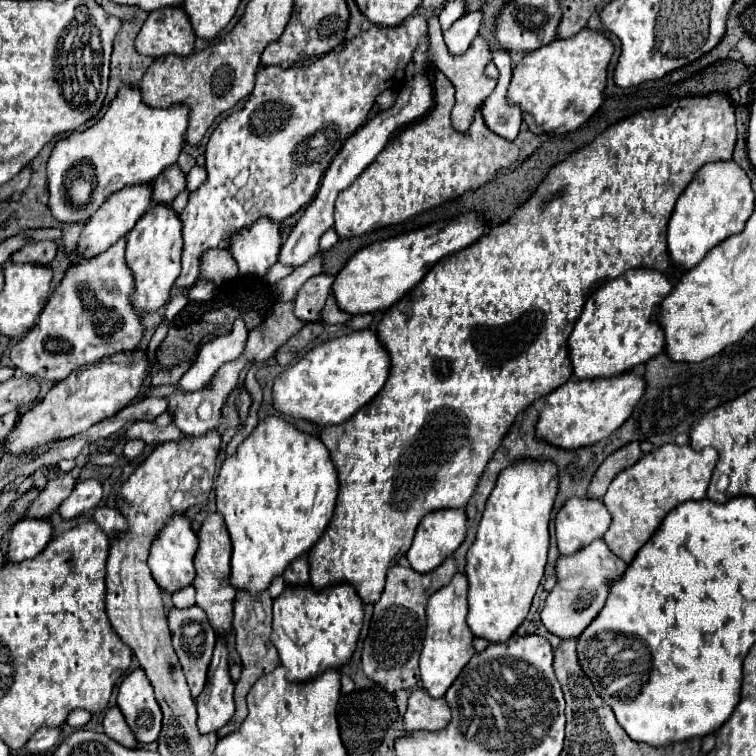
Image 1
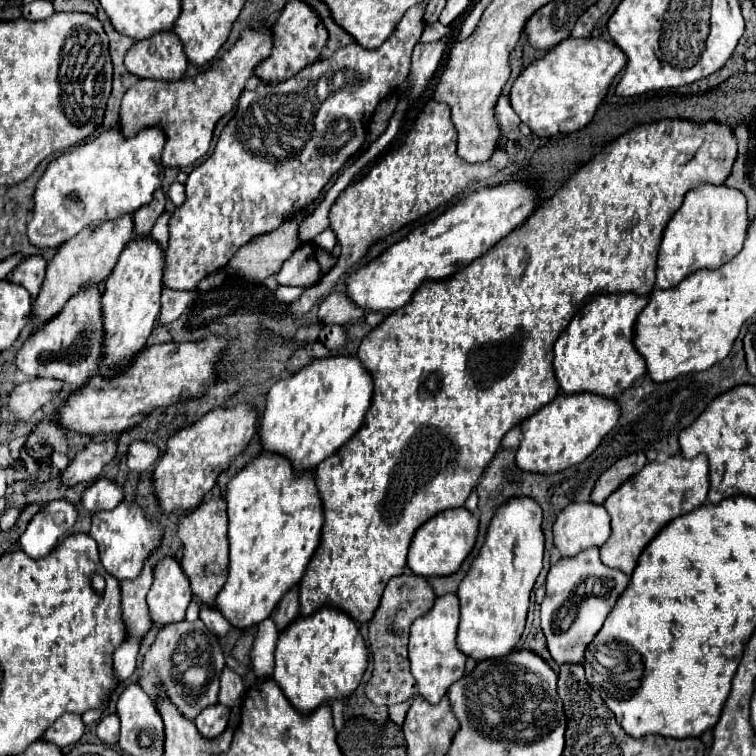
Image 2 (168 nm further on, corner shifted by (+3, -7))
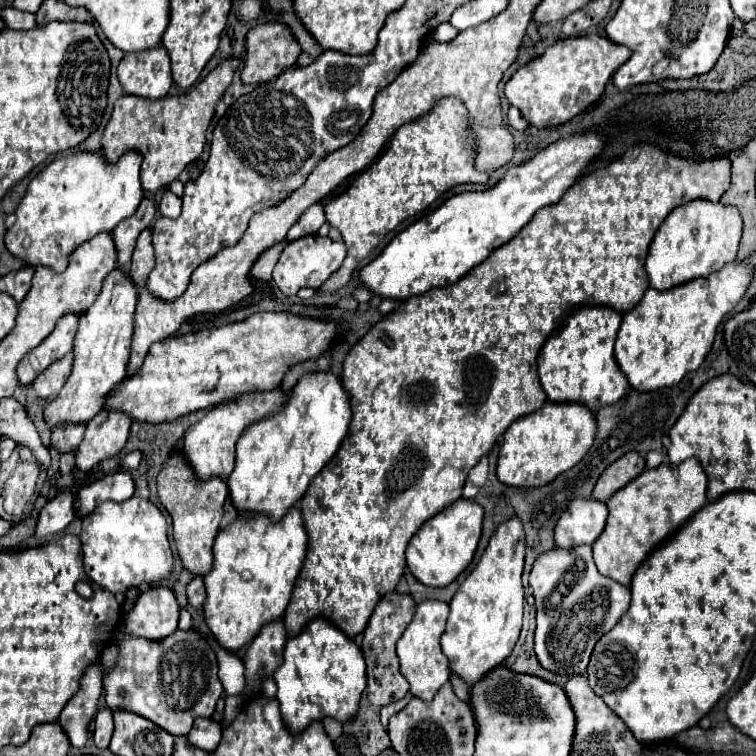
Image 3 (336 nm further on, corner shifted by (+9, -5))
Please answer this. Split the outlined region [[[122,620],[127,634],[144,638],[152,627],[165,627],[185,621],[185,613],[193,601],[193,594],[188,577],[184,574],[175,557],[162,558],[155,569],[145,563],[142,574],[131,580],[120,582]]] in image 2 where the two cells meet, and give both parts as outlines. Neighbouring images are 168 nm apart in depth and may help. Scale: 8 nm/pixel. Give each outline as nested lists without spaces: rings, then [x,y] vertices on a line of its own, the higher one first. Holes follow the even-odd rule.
[[[175,557],[162,558],[153,570],[153,582],[146,597],[150,622],[153,627],[165,627],[174,623],[185,621],[185,613],[193,601],[193,594],[188,577],[184,574]]]
[[[148,562],[139,577],[120,582],[122,620],[132,637],[144,638],[153,627],[146,601],[152,582],[153,569]]]

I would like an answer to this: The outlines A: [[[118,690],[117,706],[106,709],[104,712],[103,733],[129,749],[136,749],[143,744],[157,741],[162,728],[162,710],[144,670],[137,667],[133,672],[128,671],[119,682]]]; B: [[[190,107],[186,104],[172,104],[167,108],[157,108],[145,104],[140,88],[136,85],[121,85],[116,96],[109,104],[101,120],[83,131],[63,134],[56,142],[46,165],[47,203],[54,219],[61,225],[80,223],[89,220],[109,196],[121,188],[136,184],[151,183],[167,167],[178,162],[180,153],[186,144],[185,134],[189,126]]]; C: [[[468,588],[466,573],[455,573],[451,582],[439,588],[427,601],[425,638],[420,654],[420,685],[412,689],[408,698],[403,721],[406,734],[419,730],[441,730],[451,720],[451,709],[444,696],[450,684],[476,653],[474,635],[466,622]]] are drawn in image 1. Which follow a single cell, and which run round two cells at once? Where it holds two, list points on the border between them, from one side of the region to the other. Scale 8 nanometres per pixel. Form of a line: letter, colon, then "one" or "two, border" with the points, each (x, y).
A: two, border (117, 706), (128, 726), (139, 745)
B: one
C: two, border (420, 684), (433, 697), (443, 697)

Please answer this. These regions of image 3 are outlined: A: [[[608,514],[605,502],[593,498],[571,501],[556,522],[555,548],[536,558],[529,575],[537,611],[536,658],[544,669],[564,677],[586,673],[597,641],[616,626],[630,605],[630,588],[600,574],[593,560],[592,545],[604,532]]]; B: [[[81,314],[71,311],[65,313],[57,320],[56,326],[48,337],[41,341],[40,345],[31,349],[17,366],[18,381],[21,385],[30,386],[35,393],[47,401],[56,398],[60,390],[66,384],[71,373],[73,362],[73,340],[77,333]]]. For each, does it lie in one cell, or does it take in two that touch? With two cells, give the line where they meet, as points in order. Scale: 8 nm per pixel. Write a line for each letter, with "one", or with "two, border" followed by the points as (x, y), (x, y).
A: two, border (591, 546), (582, 544), (571, 548), (555, 548)
B: two, border (71, 352), (52, 362), (33, 379), (31, 384)

